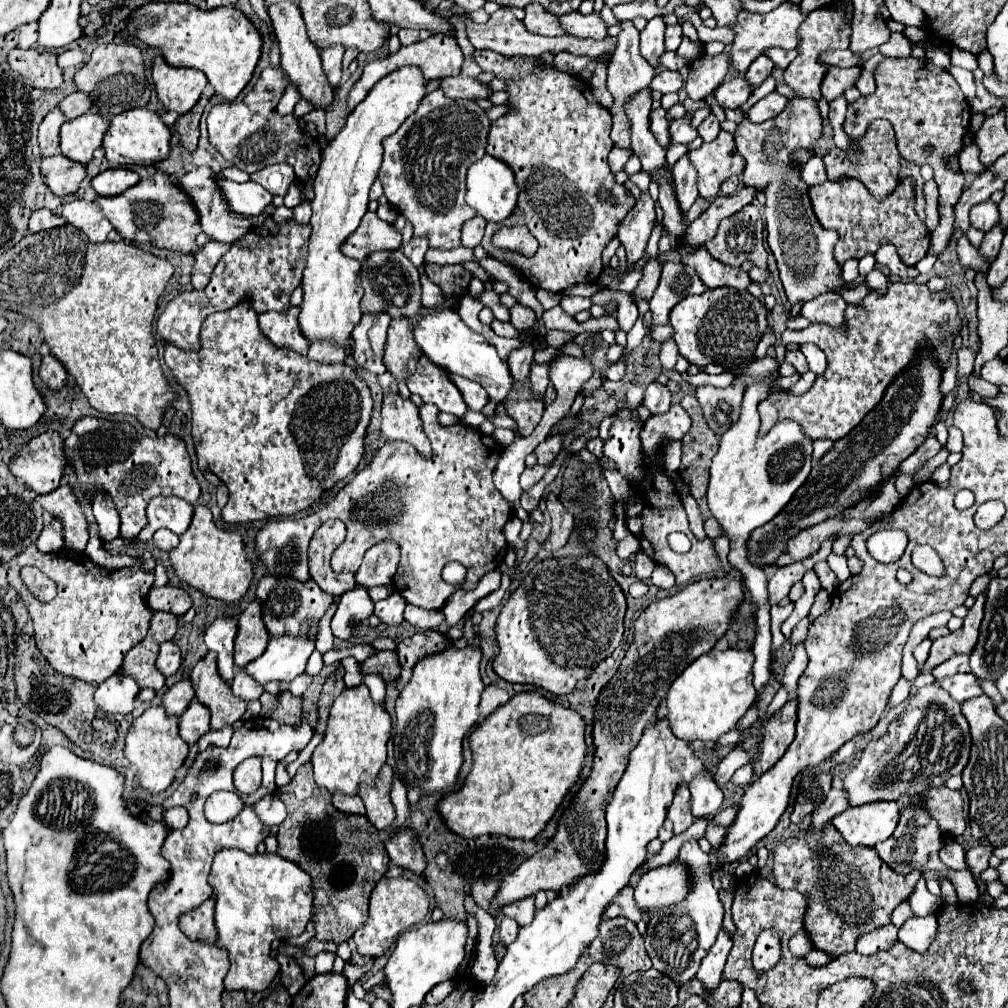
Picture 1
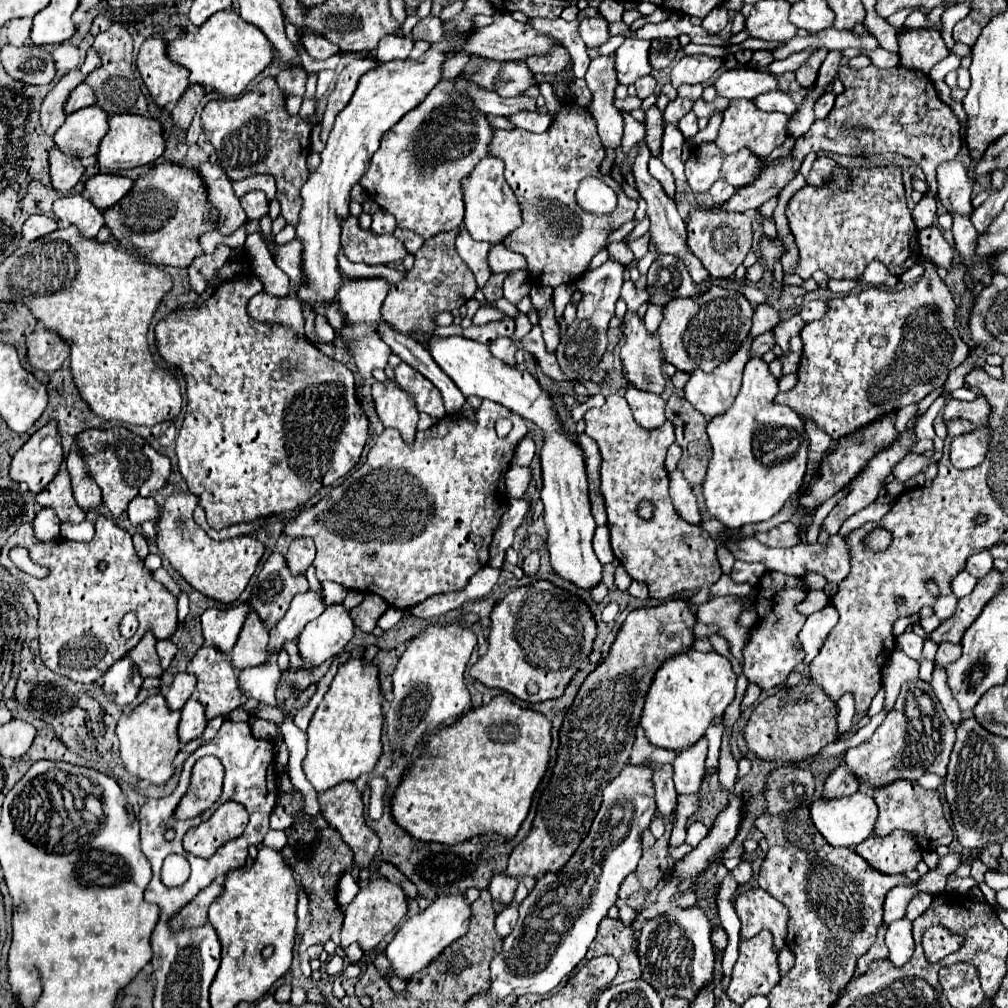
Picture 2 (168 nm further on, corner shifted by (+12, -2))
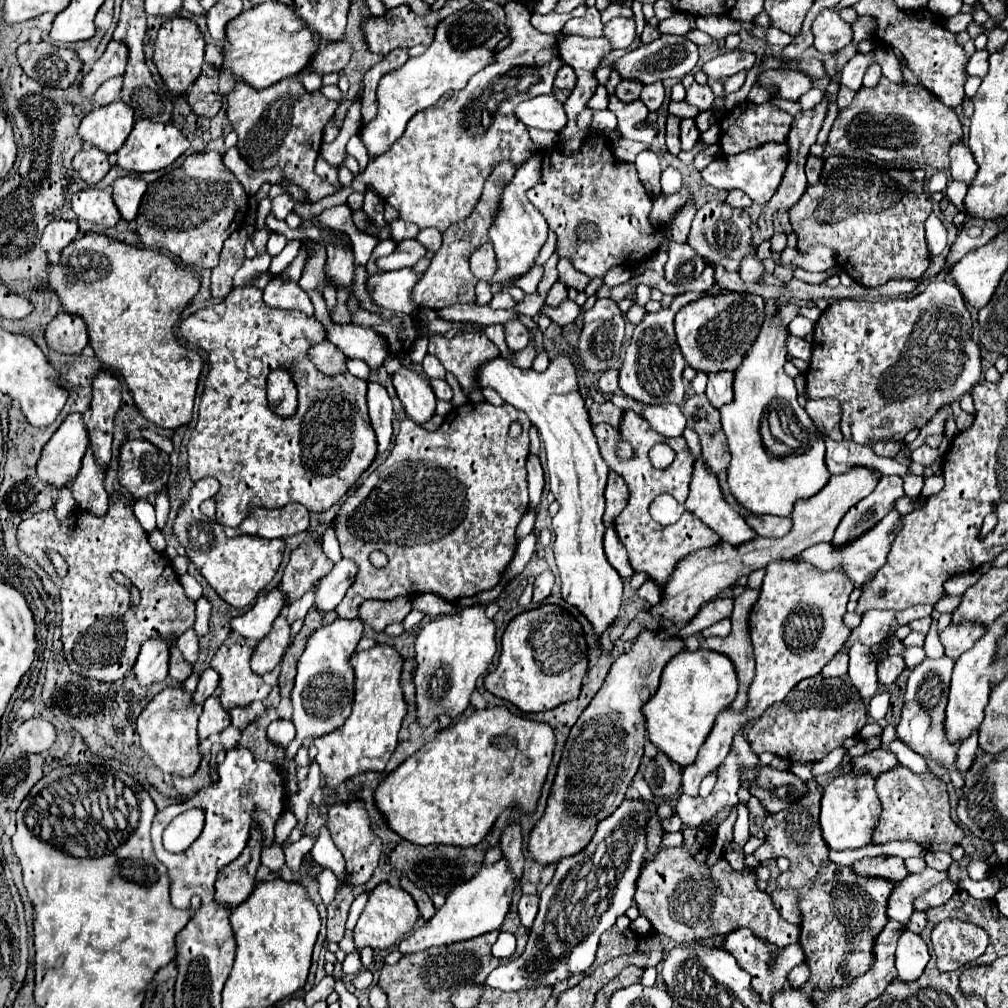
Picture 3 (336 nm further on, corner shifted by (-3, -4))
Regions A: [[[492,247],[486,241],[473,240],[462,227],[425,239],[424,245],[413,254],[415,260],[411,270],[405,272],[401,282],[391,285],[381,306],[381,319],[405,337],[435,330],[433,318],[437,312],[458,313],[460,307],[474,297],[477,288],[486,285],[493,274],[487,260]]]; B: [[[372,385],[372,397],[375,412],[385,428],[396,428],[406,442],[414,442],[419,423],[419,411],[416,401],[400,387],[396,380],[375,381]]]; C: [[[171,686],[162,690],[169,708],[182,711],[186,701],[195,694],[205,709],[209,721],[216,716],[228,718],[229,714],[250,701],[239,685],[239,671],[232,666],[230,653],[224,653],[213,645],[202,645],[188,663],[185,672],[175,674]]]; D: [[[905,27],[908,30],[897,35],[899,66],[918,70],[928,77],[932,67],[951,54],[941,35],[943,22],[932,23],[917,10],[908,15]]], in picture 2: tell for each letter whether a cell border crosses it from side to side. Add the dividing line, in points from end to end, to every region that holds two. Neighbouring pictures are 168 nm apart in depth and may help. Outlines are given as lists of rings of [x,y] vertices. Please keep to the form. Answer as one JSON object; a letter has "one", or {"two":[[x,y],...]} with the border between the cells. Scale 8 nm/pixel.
{"A":{"two":[[462,228],[455,238],[455,249],[459,258],[473,274],[475,284],[478,287]]},"B":"one","C":{"two":[[185,672],[191,673],[196,679],[194,693]]},"D":{"two":[[908,30],[911,28],[934,28],[940,33]]}}

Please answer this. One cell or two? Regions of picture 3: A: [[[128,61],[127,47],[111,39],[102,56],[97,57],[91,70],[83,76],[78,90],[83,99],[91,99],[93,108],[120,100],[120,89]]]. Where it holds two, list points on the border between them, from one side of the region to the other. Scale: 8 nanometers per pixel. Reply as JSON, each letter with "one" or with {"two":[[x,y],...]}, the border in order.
{"A":{"two":[[121,76],[116,75],[107,79],[89,98]]}}

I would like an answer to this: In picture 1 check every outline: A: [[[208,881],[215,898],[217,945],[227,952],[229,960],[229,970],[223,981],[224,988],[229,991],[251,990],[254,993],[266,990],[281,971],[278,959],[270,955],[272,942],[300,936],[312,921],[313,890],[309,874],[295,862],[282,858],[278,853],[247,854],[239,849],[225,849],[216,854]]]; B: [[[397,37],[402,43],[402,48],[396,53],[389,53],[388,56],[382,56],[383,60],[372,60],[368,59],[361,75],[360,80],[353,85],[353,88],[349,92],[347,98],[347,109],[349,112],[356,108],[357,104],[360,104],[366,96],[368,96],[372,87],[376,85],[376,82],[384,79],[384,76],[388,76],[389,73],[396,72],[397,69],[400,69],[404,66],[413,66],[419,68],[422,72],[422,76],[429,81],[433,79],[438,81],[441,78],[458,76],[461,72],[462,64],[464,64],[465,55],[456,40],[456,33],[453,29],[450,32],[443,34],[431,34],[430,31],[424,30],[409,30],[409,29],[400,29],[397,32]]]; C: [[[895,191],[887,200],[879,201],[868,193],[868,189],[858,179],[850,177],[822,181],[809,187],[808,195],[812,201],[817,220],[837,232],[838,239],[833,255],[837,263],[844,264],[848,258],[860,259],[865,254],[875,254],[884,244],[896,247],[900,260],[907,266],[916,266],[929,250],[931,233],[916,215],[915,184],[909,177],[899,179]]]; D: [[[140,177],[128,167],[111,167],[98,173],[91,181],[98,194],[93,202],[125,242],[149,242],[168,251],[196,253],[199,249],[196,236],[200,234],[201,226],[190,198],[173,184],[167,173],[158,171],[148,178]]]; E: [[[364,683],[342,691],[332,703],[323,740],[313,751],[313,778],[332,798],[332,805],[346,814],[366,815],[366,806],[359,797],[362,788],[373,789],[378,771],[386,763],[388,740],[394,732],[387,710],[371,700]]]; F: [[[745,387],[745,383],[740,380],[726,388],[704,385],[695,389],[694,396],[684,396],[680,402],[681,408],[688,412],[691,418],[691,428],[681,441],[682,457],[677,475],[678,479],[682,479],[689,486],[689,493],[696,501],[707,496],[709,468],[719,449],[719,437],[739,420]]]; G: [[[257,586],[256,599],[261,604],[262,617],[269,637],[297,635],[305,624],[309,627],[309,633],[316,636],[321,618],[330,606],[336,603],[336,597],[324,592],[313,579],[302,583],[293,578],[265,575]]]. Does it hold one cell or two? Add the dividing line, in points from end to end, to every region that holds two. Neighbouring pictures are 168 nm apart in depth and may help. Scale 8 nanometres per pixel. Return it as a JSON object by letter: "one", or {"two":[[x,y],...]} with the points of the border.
{"A":"one","B":{"two":[[431,35],[426,39],[402,46]]},"C":"one","D":{"two":[[140,179],[115,195],[98,195]]},"E":{"two":[[329,794],[334,791],[340,791],[348,795],[358,796]]},"F":{"two":[[695,395],[707,425],[718,437]]},"G":"one"}

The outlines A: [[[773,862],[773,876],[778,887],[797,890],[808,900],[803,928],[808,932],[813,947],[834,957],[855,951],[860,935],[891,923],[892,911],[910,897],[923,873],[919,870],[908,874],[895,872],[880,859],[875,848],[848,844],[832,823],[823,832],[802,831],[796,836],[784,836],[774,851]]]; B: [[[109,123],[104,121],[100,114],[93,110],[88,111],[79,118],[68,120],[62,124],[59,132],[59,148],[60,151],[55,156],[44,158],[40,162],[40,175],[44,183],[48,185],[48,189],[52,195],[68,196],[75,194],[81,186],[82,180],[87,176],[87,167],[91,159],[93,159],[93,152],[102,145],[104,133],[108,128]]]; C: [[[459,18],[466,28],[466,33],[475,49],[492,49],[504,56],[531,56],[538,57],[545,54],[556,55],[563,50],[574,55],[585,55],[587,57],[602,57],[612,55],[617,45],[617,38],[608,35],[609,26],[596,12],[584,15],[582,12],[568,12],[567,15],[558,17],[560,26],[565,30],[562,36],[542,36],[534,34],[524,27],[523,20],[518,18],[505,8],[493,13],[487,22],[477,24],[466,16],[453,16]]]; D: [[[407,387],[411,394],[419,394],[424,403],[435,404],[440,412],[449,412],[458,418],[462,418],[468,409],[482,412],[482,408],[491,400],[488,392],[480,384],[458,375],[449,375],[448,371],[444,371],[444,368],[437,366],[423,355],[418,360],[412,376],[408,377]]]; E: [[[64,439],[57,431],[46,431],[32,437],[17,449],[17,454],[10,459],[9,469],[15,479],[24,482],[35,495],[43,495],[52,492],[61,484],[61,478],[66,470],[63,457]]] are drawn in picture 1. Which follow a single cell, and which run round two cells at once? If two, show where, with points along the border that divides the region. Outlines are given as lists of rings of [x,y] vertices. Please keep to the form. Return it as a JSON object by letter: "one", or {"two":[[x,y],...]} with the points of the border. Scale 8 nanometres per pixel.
{"A":"one","B":{"two":[[59,153],[72,160],[85,165]]},"C":{"two":[[565,33],[580,38],[592,37],[594,39],[602,39],[606,35],[608,36]]},"D":{"two":[[450,375],[449,377],[469,408]]},"E":"one"}

